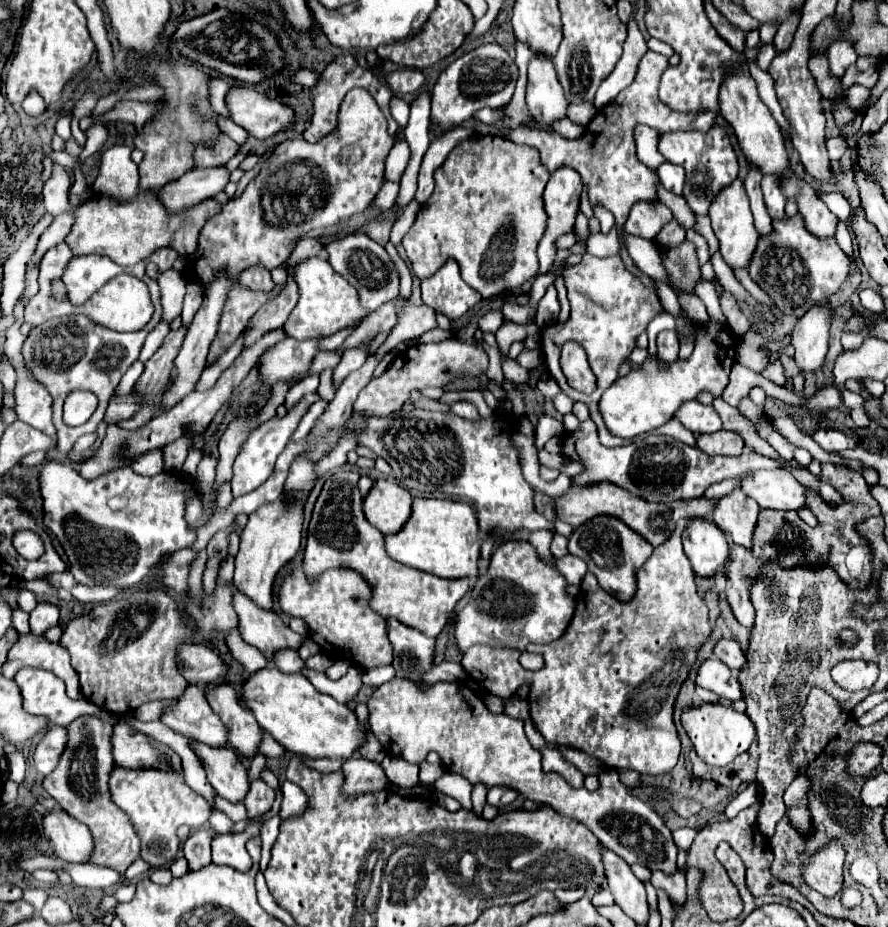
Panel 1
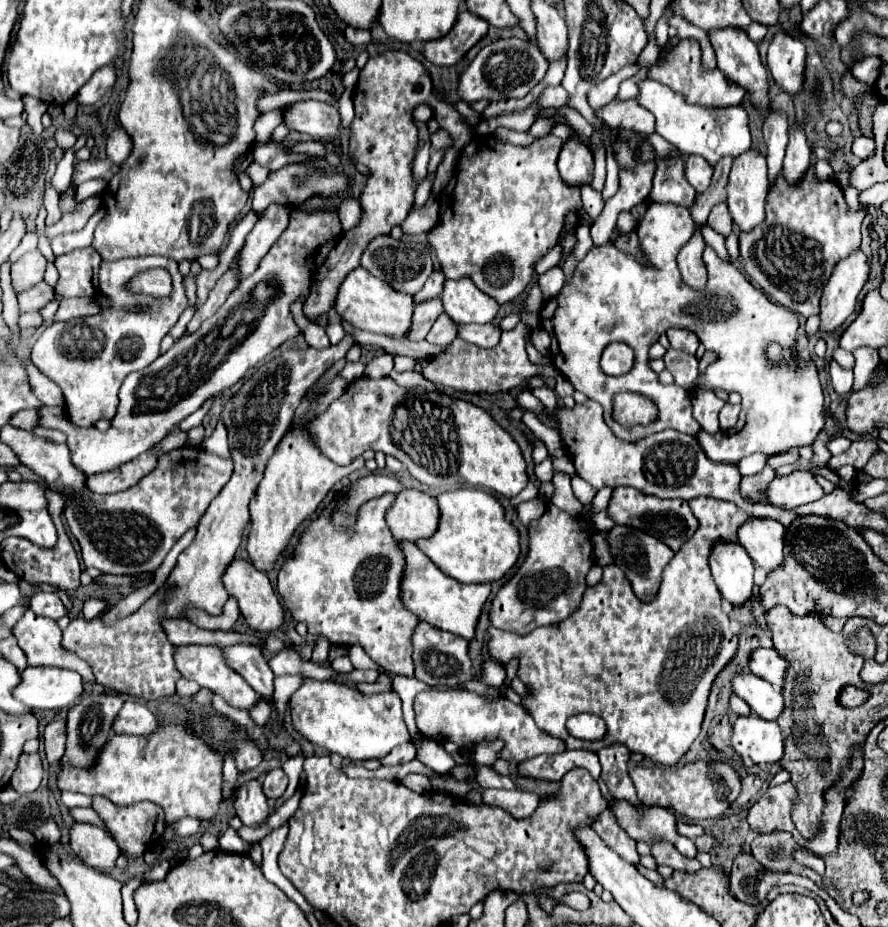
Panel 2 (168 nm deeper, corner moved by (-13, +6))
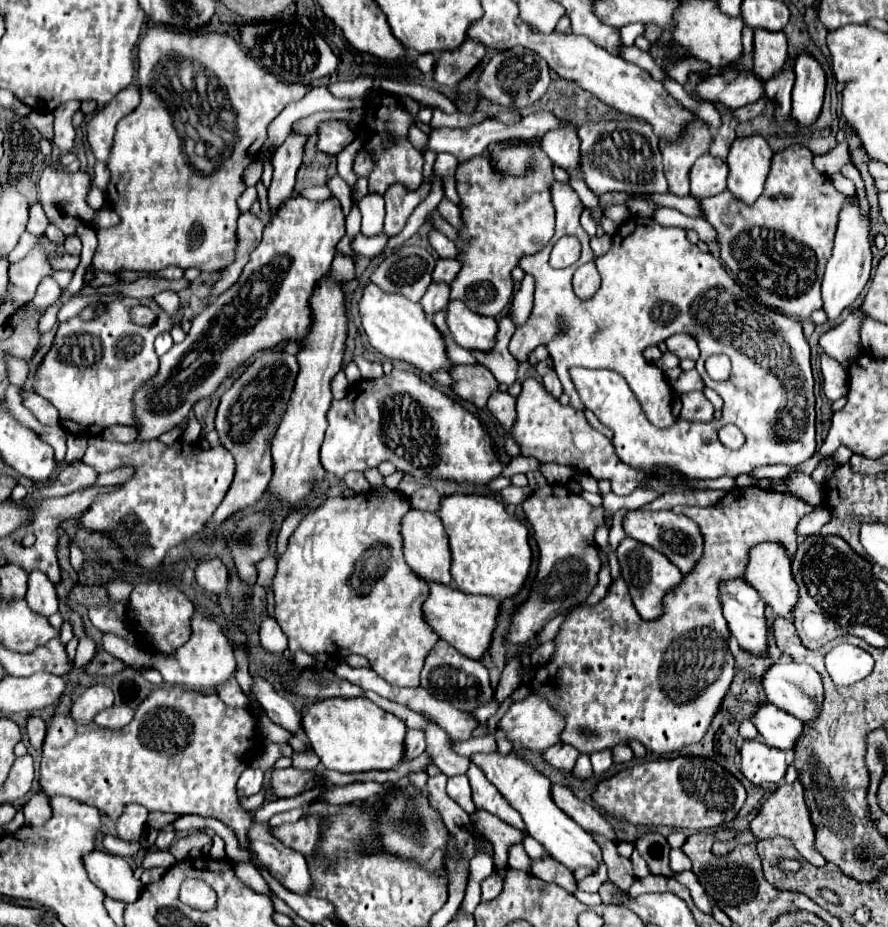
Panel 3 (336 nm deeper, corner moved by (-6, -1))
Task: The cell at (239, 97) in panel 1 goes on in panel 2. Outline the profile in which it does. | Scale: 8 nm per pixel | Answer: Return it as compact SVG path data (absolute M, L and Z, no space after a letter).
M315 100L297 102L287 108L285 124L291 130L313 136L315 140L339 140L341 118L335 106Z

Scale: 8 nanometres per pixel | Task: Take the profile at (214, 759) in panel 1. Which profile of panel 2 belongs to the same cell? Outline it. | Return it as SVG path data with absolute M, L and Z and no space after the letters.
M251 780L243 788L237 790L235 810L245 826L255 826L255 824L267 822L269 802L267 802L267 796L263 794L261 784L257 780Z

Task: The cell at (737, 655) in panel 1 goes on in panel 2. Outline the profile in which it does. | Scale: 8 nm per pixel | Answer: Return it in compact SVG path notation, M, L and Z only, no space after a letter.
M757 648L751 654L751 662L749 668L755 676L771 682L773 686L783 686L783 678L785 678L785 670L787 670L787 660L783 656L779 656L773 648L765 650L765 648Z

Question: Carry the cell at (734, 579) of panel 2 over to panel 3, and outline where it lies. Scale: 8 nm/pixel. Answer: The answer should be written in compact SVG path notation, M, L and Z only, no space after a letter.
M728 579L720 583L720 601L722 601L722 611L728 621L730 633L738 639L740 647L754 653L762 655L766 653L766 617L764 617L764 601L760 599L758 591L746 583L744 579Z

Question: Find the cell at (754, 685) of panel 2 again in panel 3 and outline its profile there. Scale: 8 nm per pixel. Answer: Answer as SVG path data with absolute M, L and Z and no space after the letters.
M760 703L752 713L752 723L756 725L758 733L764 737L764 743L784 751L792 751L802 731L800 719L792 719L792 715L780 711L772 703Z

